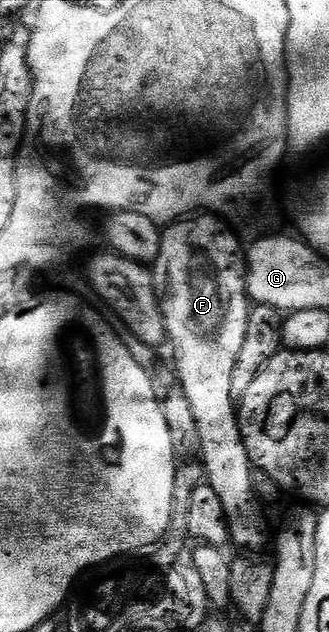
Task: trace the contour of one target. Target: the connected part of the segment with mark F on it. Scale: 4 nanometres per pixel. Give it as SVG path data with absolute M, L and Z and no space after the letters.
M182 217L179 218L177 221L171 222L174 223L171 225L170 228L165 228L165 230L162 231L162 244L160 245L160 253L157 255L157 257L154 259L154 262L152 264L152 274L154 276L154 288L156 289L156 293L158 294L158 303L162 307L162 320L164 321L164 325L166 326L166 338L168 340L169 346L174 346L174 367L176 370L178 370L178 381L176 381L177 386L182 389L183 393L185 393L188 397L188 402L190 405L192 405L192 412L193 416L196 419L196 426L197 426L197 432L200 433L200 462L202 465L202 468L206 471L206 478L205 482L210 484L210 487L212 489L216 489L216 494L219 495L220 501L224 505L224 509L226 510L226 517L227 519L233 521L230 524L230 534L232 536L233 542L236 544L239 543L240 546L242 546L242 549L246 549L249 547L246 547L249 545L249 543L262 543L266 539L266 535L264 532L262 532L262 527L258 523L253 523L252 520L257 517L258 511L256 508L254 508L254 503L256 504L256 496L254 494L253 489L253 470L252 470L252 464L250 461L250 455L248 452L246 452L246 446L242 443L242 427L240 424L238 424L238 412L236 410L236 400L232 397L232 368L236 366L236 357L238 354L240 354L240 345L244 345L244 329L248 329L248 317L250 316L250 308L252 306L251 300L248 298L246 294L246 276L244 274L244 263L243 260L240 258L240 251L238 255L238 239L236 236L233 235L230 231L225 231L224 228L221 227L220 224L217 223L219 220L214 217L206 217L210 219L194 219L198 217Z

